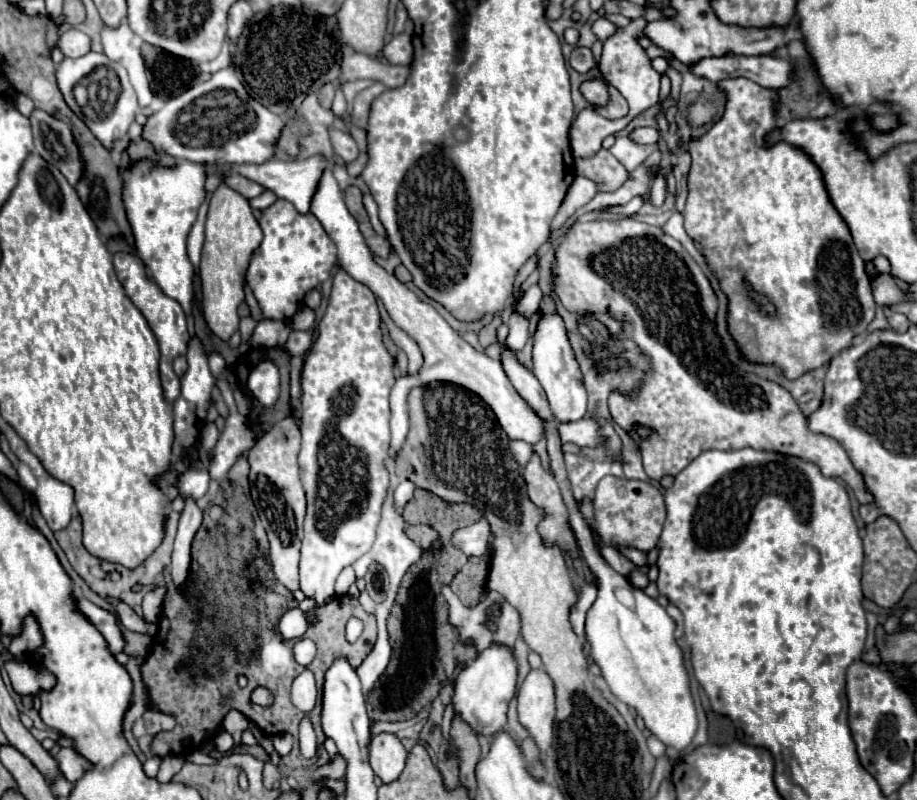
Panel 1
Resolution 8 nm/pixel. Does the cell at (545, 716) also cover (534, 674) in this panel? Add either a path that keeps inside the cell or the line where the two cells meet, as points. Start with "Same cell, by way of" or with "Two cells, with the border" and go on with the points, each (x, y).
Same cell, by way of (538, 711)

